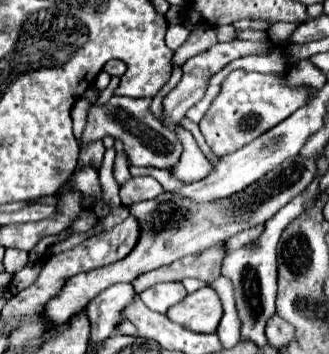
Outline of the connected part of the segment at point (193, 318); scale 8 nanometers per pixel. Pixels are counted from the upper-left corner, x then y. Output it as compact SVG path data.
M205 286L193 294L187 294L185 300L167 310L167 318L175 324L181 324L193 332L215 332L223 308L219 296L213 288Z

